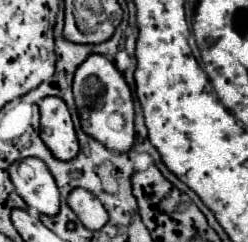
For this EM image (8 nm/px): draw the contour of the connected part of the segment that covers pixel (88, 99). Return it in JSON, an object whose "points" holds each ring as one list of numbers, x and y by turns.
{"points":[[91,54,75,72,73,94,85,134,101,142,105,148,117,150,121,154,133,148,133,96,113,60,101,54]]}

